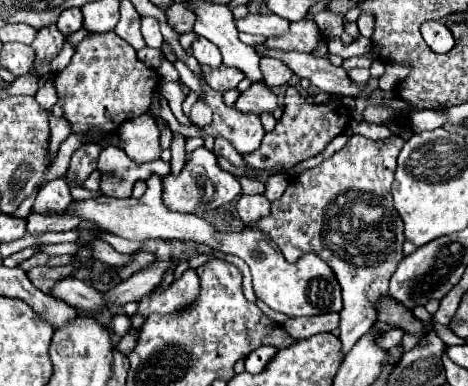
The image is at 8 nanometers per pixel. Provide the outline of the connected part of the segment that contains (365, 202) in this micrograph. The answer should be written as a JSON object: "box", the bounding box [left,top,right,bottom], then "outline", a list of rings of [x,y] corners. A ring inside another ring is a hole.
{"box":[255,135,405,353],"outline":[[[353,135],[349,143],[343,149],[335,151],[329,159],[301,173],[299,177],[291,179],[281,199],[271,203],[271,215],[263,217],[263,221],[255,225],[255,229],[273,237],[273,241],[279,245],[281,253],[289,263],[297,261],[303,253],[315,253],[331,265],[343,289],[343,309],[339,313],[341,317],[339,339],[343,343],[343,353],[351,351],[351,347],[359,341],[359,337],[365,335],[371,329],[371,325],[377,321],[379,299],[387,293],[389,279],[395,273],[399,261],[405,257],[403,255],[403,241],[405,241],[403,221],[395,211],[393,199],[391,199],[391,185],[393,185],[397,155],[403,143],[405,141],[399,135],[397,137],[393,135],[383,141],[373,141],[361,135]]]}

